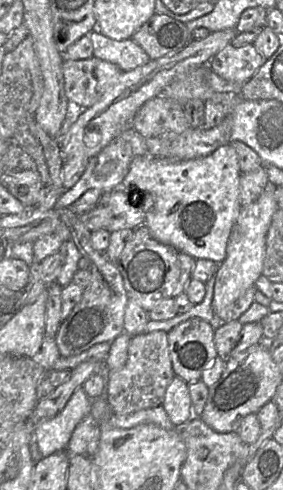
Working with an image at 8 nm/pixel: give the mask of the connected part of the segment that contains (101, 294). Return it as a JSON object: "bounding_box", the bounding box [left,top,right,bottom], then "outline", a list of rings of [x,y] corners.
{"bounding_box":[56,224,129,357],"outline":[[[81,224],[72,227],[72,239],[83,256],[88,256],[91,263],[91,279],[84,287],[81,300],[74,306],[70,314],[61,322],[57,335],[56,344],[62,357],[76,356],[90,349],[92,346],[115,340],[124,331],[124,313],[129,299],[125,289],[122,274],[115,261],[108,258],[106,251],[97,251],[91,245],[91,231]]]}

